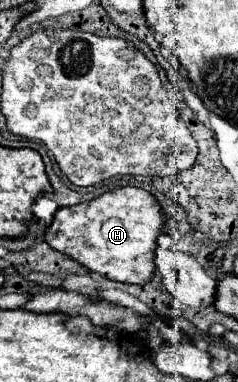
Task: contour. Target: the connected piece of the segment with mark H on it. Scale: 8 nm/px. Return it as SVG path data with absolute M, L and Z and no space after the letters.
M124 186L82 204L58 208L52 224L46 228L46 240L52 248L72 256L92 272L118 282L144 284L152 278L156 238L164 224L166 220L152 194Z

